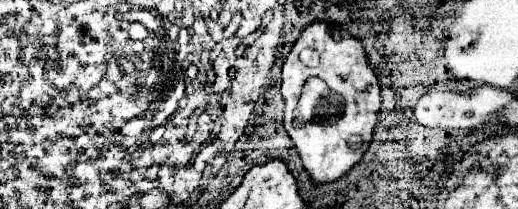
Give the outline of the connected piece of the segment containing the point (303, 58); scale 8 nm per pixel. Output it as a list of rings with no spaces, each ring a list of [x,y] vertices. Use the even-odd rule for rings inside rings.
[[[325,21],[309,25],[293,45],[287,61],[283,63],[281,93],[285,99],[283,125],[289,137],[293,139],[295,149],[311,181],[315,185],[323,185],[347,175],[369,149],[373,129],[377,123],[377,113],[381,107],[379,83],[367,63],[361,41],[351,35],[345,35],[343,29],[335,29]],[[335,33],[343,33],[343,35],[335,35]],[[311,77],[323,79],[333,93],[343,97],[343,105],[337,105],[335,113],[299,115],[297,105],[303,93],[303,85]],[[337,113],[339,113],[339,123],[337,127],[331,127],[337,121],[335,117]]]

